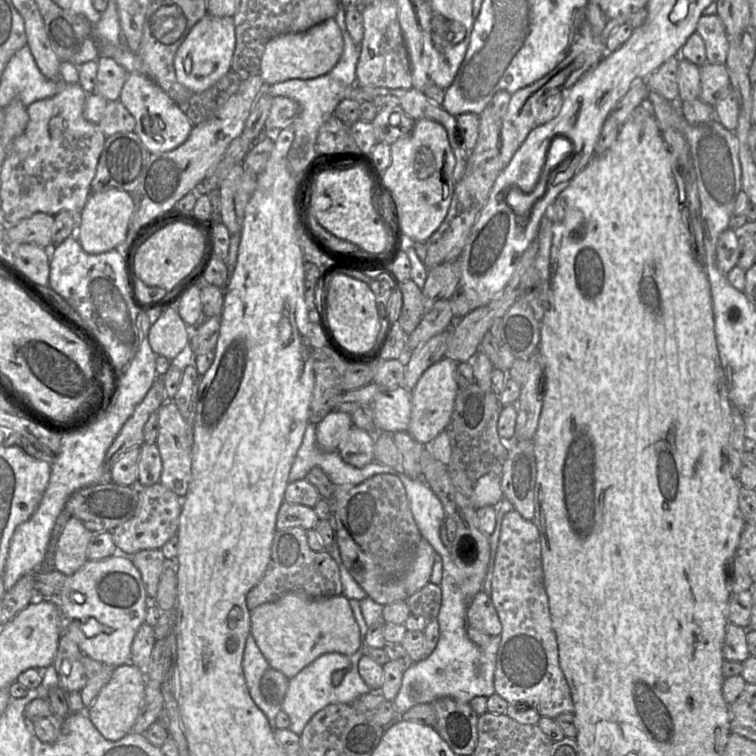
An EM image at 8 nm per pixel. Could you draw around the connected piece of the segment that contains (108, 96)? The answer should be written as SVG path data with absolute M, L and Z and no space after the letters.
M99 57L97 64L95 92L109 102L117 101L129 74L111 58Z

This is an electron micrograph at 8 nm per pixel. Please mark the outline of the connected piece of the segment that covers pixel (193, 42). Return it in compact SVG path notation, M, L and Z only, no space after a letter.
M206 14L191 29L174 57L177 80L188 90L201 93L212 87L231 70L236 45L233 17Z

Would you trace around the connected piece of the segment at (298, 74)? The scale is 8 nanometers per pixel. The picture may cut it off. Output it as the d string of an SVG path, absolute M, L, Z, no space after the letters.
M335 18L314 25L305 32L282 34L265 46L260 62L260 76L265 85L289 79L308 80L328 74L339 61L344 48L341 29Z

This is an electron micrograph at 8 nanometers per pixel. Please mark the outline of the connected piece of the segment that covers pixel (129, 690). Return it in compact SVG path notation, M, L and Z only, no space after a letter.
M131 661L114 668L111 679L86 710L94 726L107 740L117 741L131 732L144 699L146 683L147 677Z

